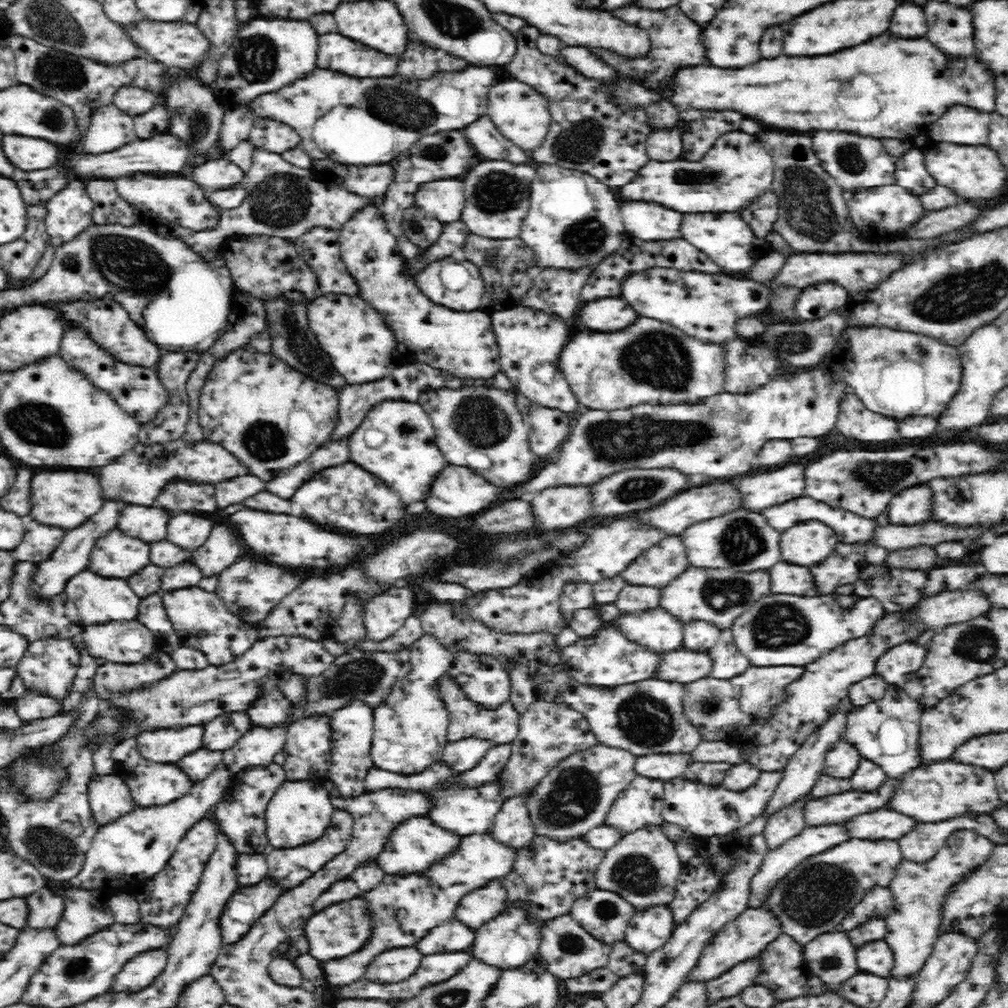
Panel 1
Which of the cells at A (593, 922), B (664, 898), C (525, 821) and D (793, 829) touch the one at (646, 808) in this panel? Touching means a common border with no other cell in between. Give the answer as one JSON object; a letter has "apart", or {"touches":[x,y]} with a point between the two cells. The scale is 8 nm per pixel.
{"A":"apart","B":{"touches":[643,825]},"C":"apart","D":"apart"}

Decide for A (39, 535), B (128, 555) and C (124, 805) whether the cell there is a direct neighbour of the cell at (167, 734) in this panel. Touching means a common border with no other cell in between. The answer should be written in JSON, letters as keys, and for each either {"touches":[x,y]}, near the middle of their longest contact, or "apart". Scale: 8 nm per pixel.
{"A":"apart","B":"apart","C":"apart"}

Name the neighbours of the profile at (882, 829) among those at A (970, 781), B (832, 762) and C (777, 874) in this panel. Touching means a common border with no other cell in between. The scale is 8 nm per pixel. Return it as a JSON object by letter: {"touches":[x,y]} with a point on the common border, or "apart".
{"A":{"touches":[905,814]},"B":"apart","C":{"touches":[848,828]}}

